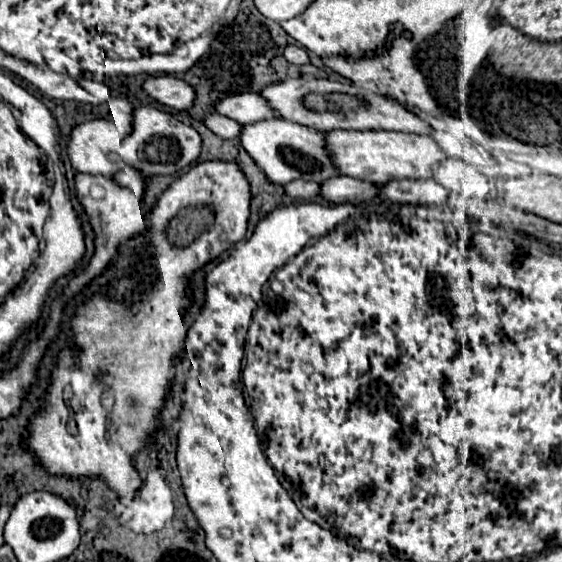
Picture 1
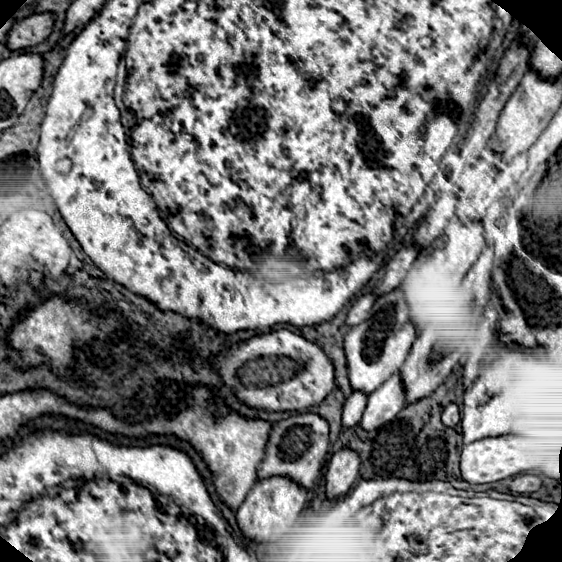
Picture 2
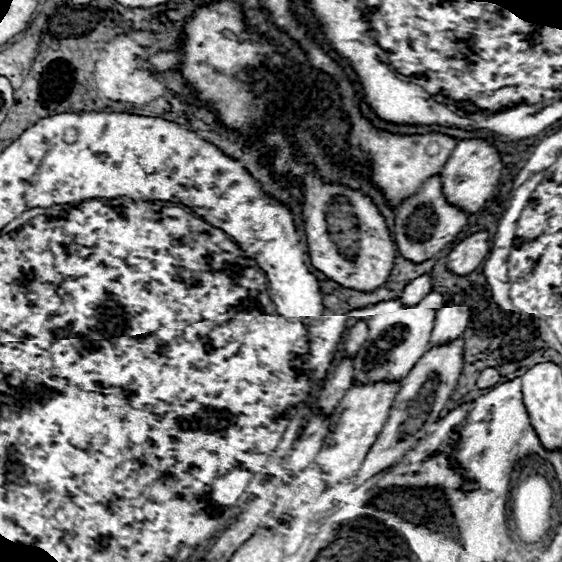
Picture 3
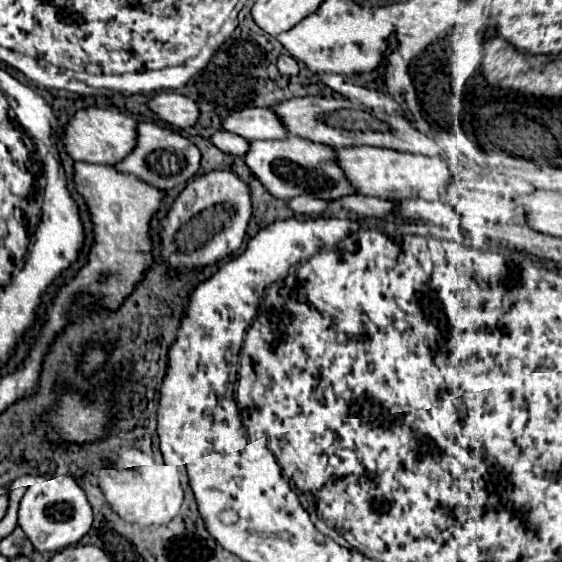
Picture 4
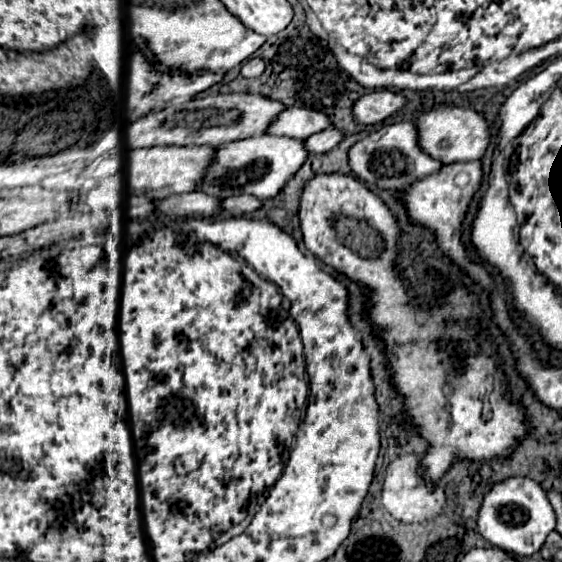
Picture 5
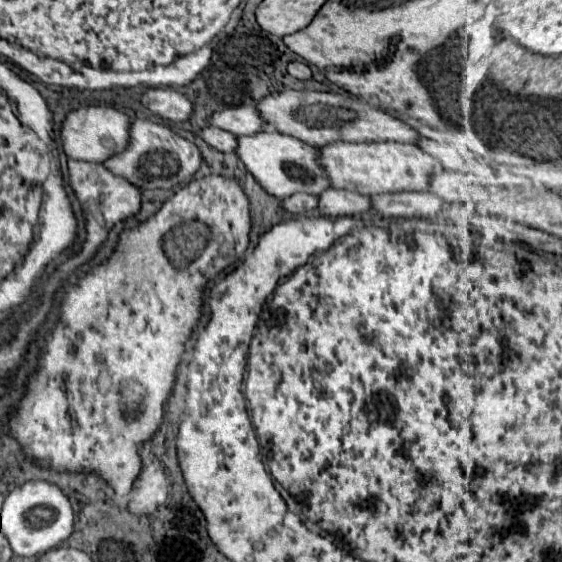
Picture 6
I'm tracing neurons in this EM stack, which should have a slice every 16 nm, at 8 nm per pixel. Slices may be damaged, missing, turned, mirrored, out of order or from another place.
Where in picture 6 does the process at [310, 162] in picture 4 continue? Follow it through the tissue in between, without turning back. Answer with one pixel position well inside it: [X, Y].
[282, 165]

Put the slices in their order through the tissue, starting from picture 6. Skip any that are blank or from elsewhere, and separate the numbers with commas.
6, 1, 5, 3, 2, 4

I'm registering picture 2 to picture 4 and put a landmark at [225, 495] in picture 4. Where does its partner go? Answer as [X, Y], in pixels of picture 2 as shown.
[76, 184]

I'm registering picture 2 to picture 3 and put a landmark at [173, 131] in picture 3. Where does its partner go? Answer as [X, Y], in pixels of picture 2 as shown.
[104, 260]

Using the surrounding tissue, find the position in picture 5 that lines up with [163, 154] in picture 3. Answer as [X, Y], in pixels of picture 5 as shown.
[348, 427]

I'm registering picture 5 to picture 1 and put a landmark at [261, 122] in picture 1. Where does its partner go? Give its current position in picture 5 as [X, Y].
[287, 136]

